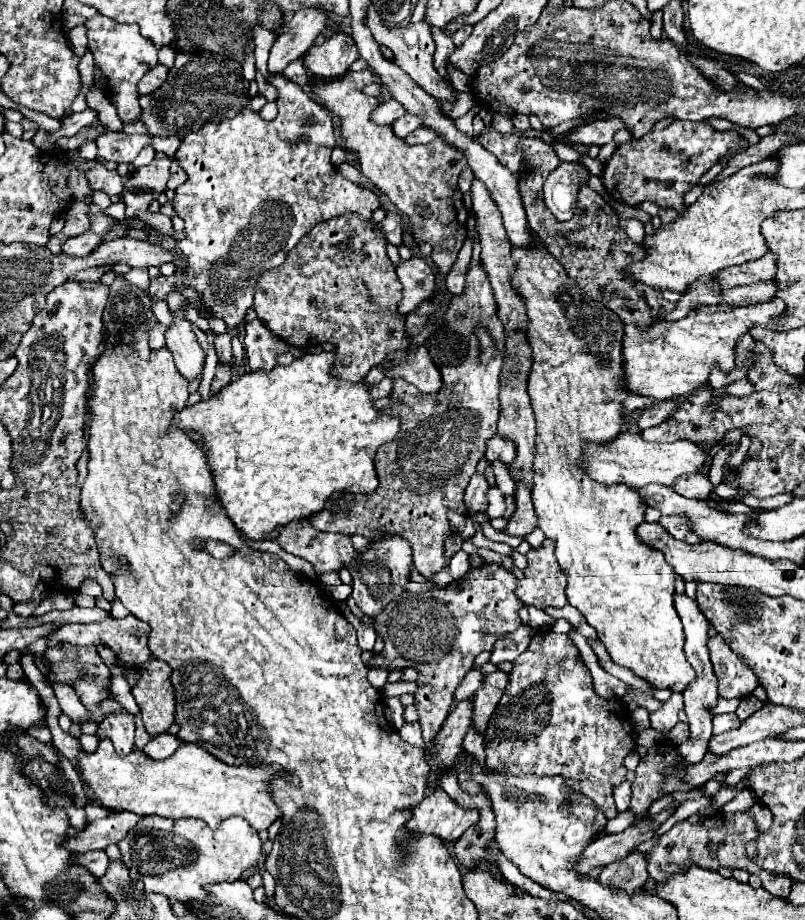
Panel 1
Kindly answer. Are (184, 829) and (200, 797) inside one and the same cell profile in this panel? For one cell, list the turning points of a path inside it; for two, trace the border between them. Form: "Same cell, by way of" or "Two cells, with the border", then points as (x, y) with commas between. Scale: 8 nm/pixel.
Two cells, with the border (141, 817), (156, 815), (174, 820), (195, 818), (203, 820), (213, 830), (220, 826), (222, 820), (235, 815), (245, 818), (249, 823)

